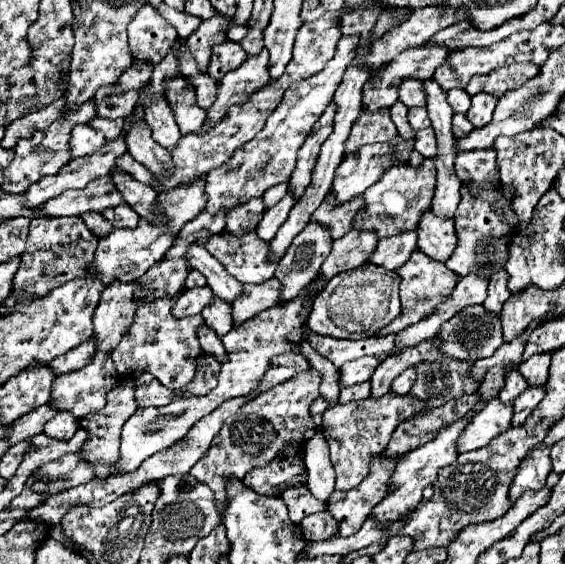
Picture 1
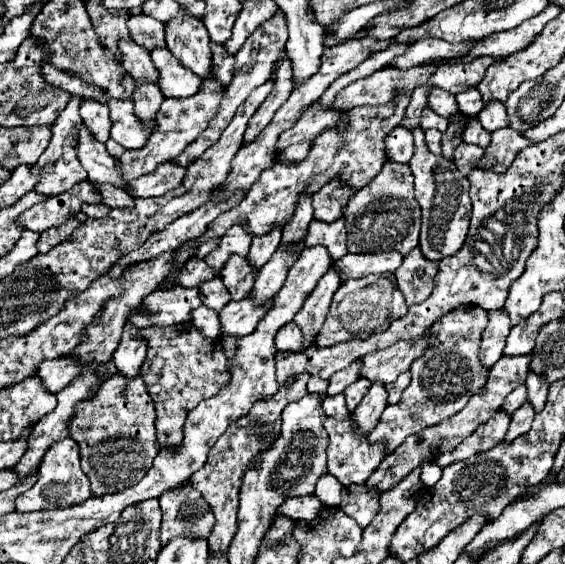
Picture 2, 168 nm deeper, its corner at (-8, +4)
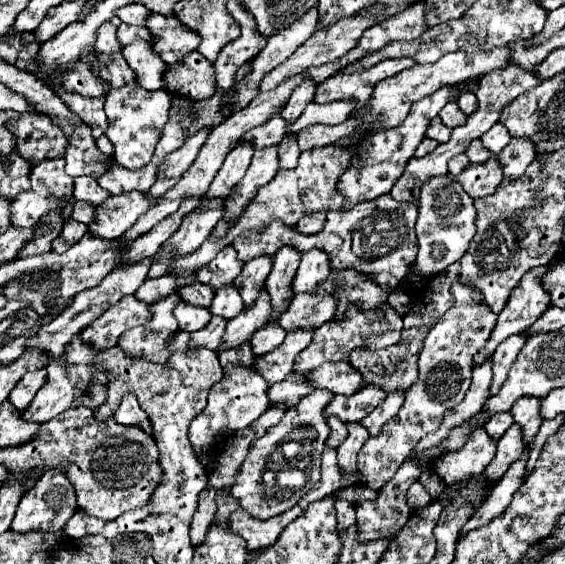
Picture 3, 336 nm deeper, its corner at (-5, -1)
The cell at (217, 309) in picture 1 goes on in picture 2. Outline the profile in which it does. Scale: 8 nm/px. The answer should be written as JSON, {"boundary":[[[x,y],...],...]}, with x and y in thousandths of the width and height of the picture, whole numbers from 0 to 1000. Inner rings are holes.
{"boundary":[[[381,489],[377,496],[363,500],[352,507],[356,521],[359,521],[359,539],[370,543],[381,553],[391,553],[395,543],[409,532],[409,521],[402,518],[402,511],[395,511],[395,496],[388,496],[388,489]]]}

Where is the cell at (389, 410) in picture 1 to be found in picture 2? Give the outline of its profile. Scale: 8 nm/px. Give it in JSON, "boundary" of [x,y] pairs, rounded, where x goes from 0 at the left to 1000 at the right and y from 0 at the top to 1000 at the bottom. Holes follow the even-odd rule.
{"boundary":[[[618,734],[614,745],[575,741],[572,755],[575,755],[579,770],[582,770],[582,794],[579,794],[582,819],[579,819],[579,837],[586,837],[589,844],[596,844],[607,862],[646,858],[650,848],[657,844],[657,837],[681,812],[678,787],[650,787],[650,773],[653,770],[635,770],[632,766],[632,752],[628,752],[628,745],[625,745],[621,734]]]}

